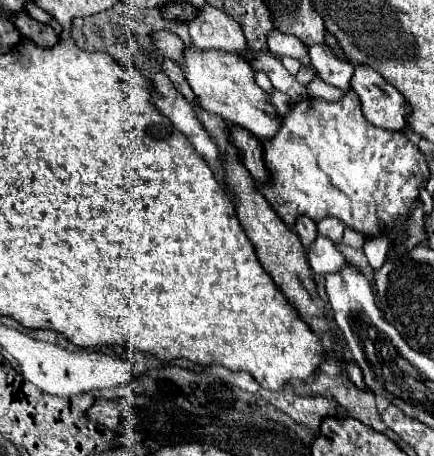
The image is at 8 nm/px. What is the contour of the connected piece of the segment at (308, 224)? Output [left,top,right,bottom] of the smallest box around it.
[296,218,318,248]

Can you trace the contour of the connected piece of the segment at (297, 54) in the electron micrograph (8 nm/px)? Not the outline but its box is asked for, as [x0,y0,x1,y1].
[268,30,308,60]

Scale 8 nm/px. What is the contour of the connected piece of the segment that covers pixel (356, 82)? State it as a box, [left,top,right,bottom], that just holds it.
[350,66,410,130]

